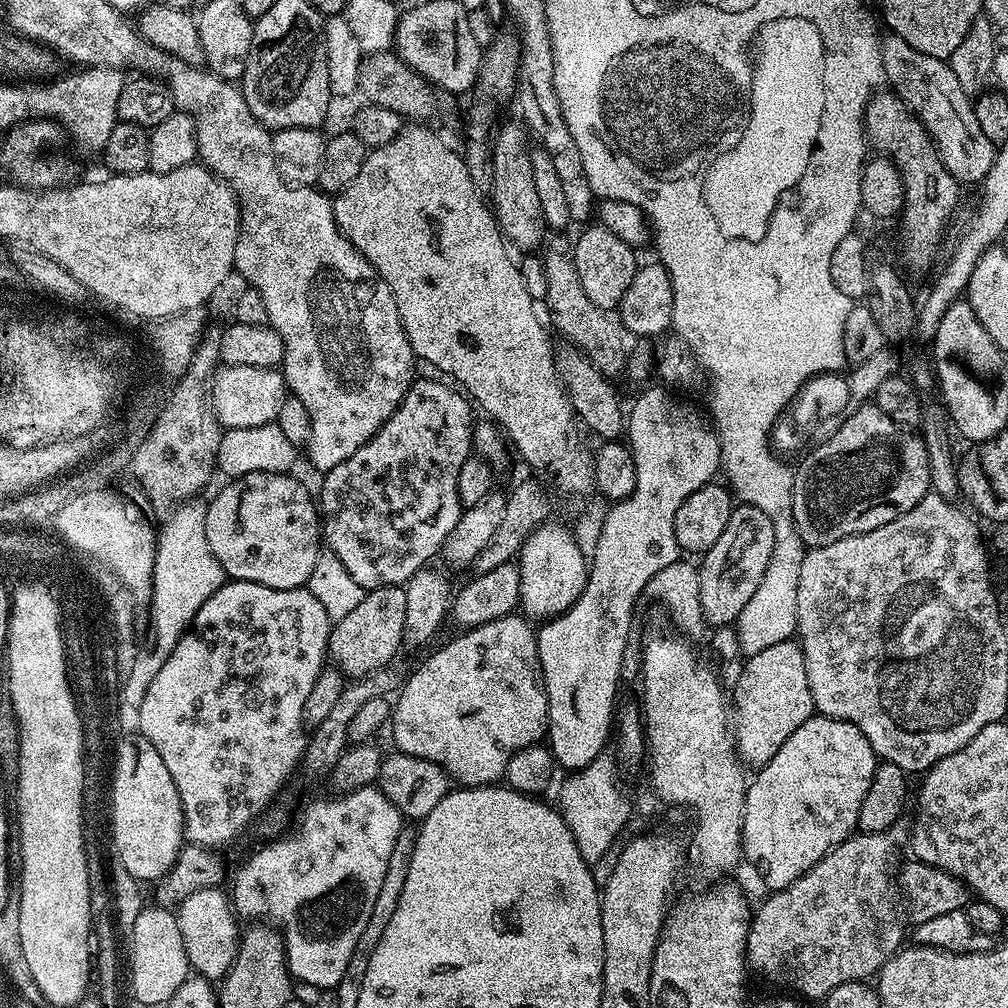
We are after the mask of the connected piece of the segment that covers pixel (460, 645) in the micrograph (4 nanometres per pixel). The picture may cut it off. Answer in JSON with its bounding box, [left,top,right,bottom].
[390,614,548,788]

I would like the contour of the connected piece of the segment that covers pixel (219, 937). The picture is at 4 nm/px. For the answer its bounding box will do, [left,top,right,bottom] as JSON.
[176,887,241,982]

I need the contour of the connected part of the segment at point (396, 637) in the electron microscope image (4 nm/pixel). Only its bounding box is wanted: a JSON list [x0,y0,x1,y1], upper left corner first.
[328,587,406,678]

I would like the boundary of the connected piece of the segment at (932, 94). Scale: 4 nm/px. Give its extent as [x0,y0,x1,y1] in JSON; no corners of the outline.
[880,35,998,185]

